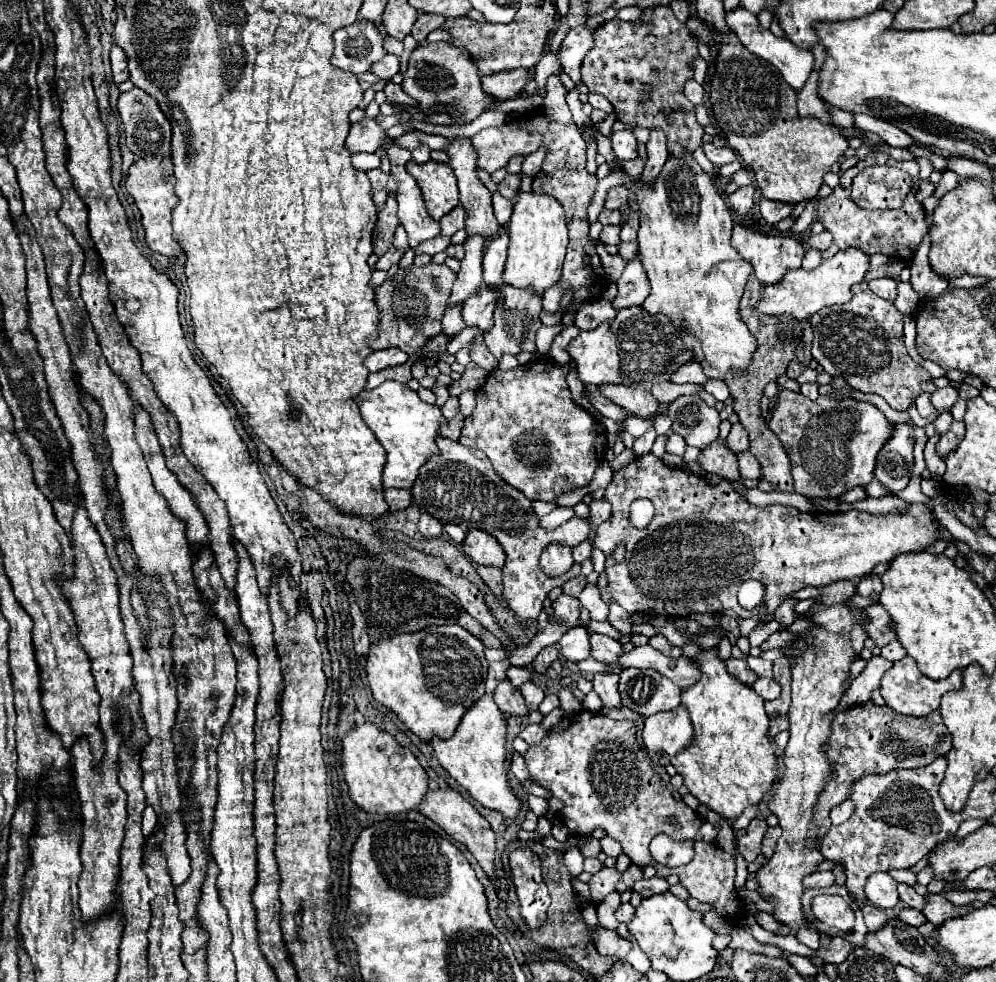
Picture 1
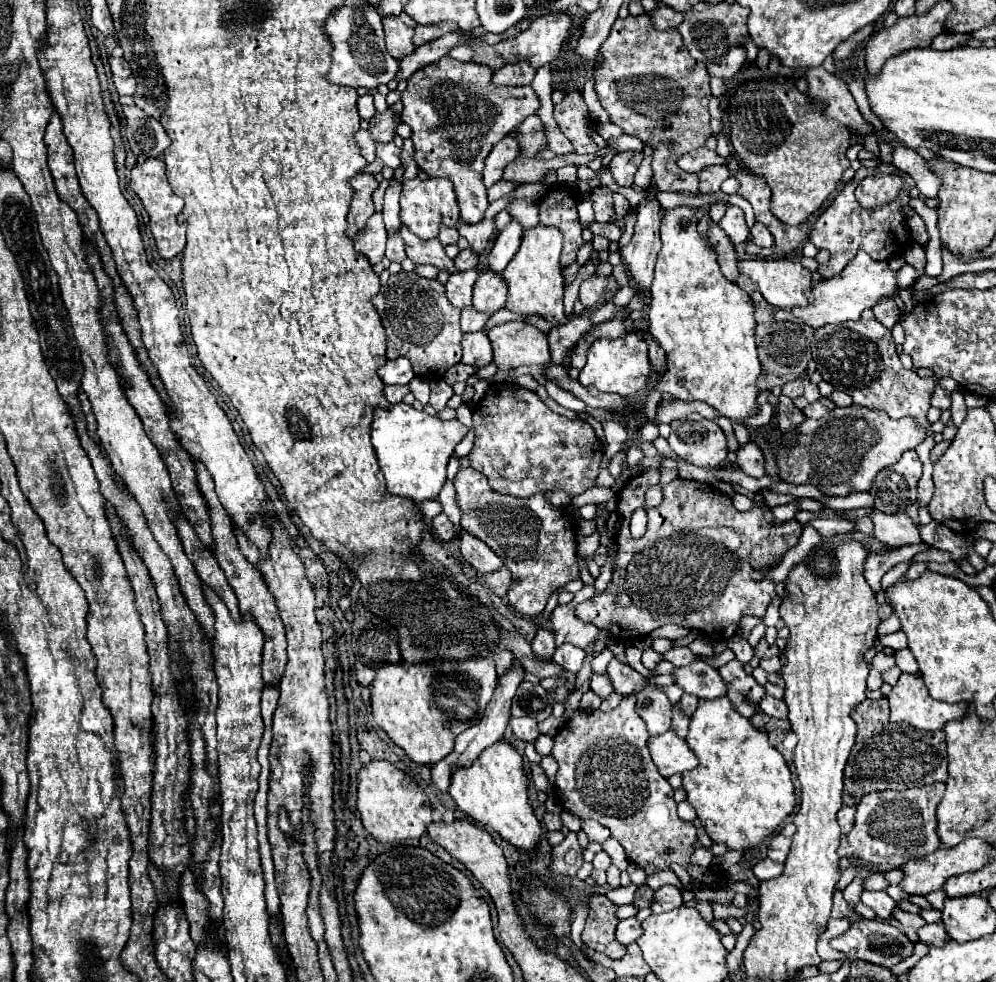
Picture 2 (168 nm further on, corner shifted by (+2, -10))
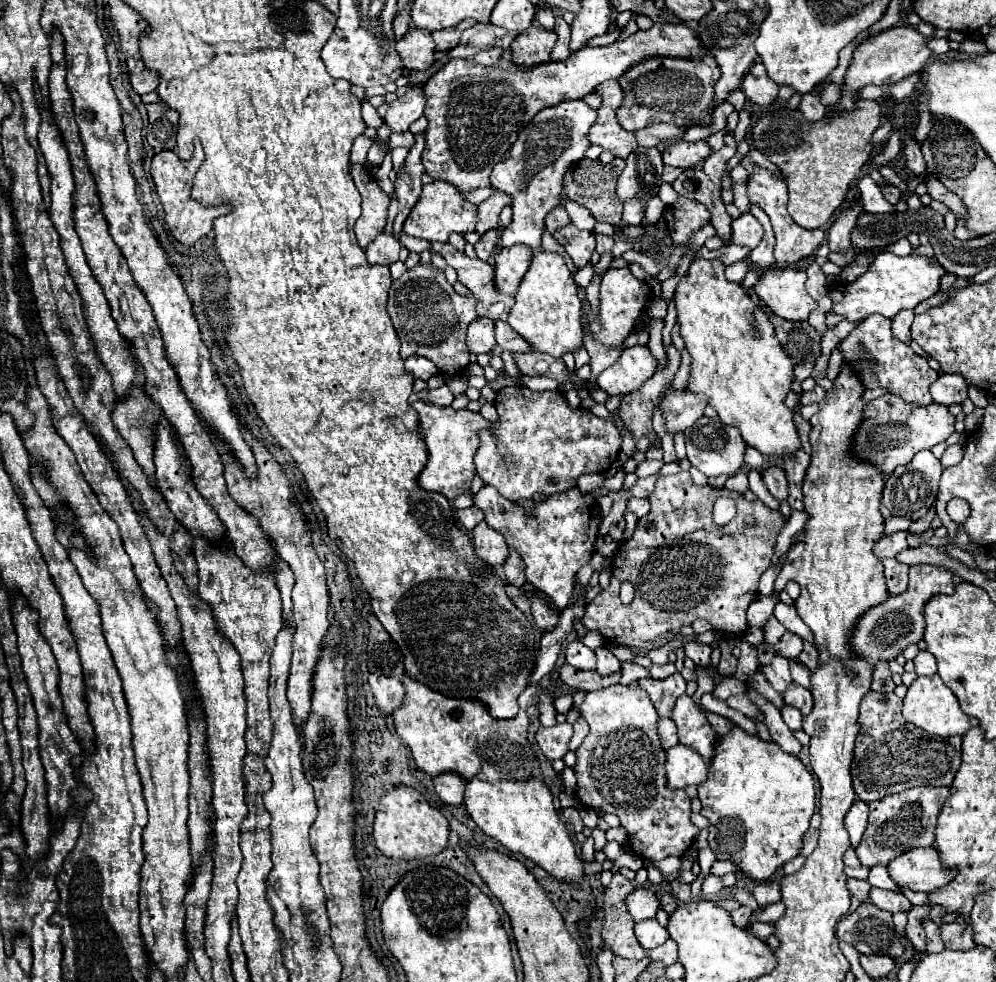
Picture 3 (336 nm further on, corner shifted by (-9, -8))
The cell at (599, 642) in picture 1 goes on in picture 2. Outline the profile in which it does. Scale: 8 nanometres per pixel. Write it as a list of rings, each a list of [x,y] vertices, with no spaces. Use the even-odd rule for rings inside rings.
[[[617,658],[611,660],[607,672],[609,672],[609,678],[613,682],[615,692],[619,692],[623,696],[625,694],[631,694],[631,692],[637,692],[637,690],[641,690],[643,686],[649,684],[637,670],[633,670],[627,664],[621,664]]]

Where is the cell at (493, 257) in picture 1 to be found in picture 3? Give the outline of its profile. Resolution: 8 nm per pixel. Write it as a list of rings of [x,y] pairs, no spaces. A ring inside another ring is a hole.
[[[564,100],[558,106],[544,108],[524,126],[518,140],[508,152],[508,160],[496,164],[490,182],[496,190],[508,192],[512,196],[514,210],[510,226],[506,226],[500,234],[504,248],[510,248],[514,244],[524,244],[534,252],[540,248],[544,218],[548,210],[554,208],[560,200],[566,168],[584,158],[584,152],[590,146],[588,130],[594,120],[596,112],[582,100]]]

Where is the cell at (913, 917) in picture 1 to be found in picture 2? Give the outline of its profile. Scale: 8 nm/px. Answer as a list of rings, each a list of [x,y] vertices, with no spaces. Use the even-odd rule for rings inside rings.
[[[937,922],[937,924],[925,924],[919,930],[919,938],[929,946],[943,946],[949,940],[949,934],[945,930],[945,924]]]

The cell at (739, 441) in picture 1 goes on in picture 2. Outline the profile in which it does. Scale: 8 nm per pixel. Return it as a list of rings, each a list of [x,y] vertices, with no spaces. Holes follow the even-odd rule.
[[[749,442],[747,446],[741,446],[737,450],[737,464],[745,474],[749,474],[753,478],[765,476],[765,456],[763,456],[761,448],[753,442]]]

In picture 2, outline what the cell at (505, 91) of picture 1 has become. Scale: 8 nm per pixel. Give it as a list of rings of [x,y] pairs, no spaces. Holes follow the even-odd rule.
[[[529,62],[505,64],[493,74],[493,84],[497,86],[527,86],[533,82],[535,68]]]

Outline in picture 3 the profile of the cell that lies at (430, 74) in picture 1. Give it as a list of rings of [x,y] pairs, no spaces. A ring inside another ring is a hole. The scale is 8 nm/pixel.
[[[654,24],[650,30],[638,30],[622,42],[604,48],[582,48],[572,52],[564,62],[548,62],[532,70],[520,70],[514,62],[478,66],[472,60],[454,58],[444,64],[424,84],[428,120],[426,148],[422,164],[434,180],[454,184],[462,194],[490,186],[494,164],[510,150],[520,128],[550,104],[582,98],[596,90],[604,80],[620,78],[630,66],[650,56],[702,56],[696,32],[684,24]]]

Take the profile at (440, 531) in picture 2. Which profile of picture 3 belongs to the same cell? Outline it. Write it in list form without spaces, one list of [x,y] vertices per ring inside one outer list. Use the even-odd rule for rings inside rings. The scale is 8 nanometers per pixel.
[[[470,506],[464,510],[458,510],[458,520],[470,532],[470,530],[474,530],[476,524],[480,524],[484,520],[484,512],[480,512],[476,506]]]

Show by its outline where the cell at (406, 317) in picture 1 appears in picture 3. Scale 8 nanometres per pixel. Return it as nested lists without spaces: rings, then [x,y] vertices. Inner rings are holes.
[[[418,264],[412,270],[406,270],[398,280],[392,282],[388,290],[386,310],[394,322],[394,328],[400,338],[400,356],[424,356],[432,360],[440,376],[454,376],[466,370],[470,364],[466,348],[466,328],[476,318],[476,300],[474,296],[460,296],[446,282],[444,272],[436,270],[432,264]]]

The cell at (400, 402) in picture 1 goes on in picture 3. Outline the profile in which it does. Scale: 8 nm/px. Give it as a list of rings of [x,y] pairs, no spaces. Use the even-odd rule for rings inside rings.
[[[422,400],[414,402],[414,410],[420,418],[420,436],[428,450],[428,462],[418,476],[418,486],[430,492],[438,492],[448,500],[454,500],[458,494],[464,494],[470,488],[472,474],[474,474],[474,454],[480,446],[480,432],[490,426],[478,412],[470,410],[452,410],[440,408],[434,404],[426,404]]]

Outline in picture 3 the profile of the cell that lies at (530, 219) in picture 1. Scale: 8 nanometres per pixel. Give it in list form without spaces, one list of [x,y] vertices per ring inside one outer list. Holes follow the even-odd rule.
[[[546,250],[534,252],[530,268],[514,298],[516,304],[510,310],[508,322],[520,336],[524,336],[532,350],[562,356],[582,346],[582,304],[576,296],[576,284],[562,254]]]

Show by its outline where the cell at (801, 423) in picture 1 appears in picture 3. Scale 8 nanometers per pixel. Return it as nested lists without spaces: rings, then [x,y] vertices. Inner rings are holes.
[[[884,394],[864,406],[864,418],[854,432],[850,454],[866,464],[878,468],[884,476],[890,476],[896,466],[906,466],[916,452],[930,450],[938,442],[944,442],[954,432],[954,416],[942,404],[912,406],[898,396]]]

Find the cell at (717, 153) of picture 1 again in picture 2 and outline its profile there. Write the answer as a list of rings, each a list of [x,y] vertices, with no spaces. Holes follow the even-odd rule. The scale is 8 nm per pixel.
[[[707,146],[677,158],[677,166],[681,166],[687,172],[699,172],[701,168],[705,168],[709,164],[725,164],[725,158],[721,158],[715,150],[709,150]]]

